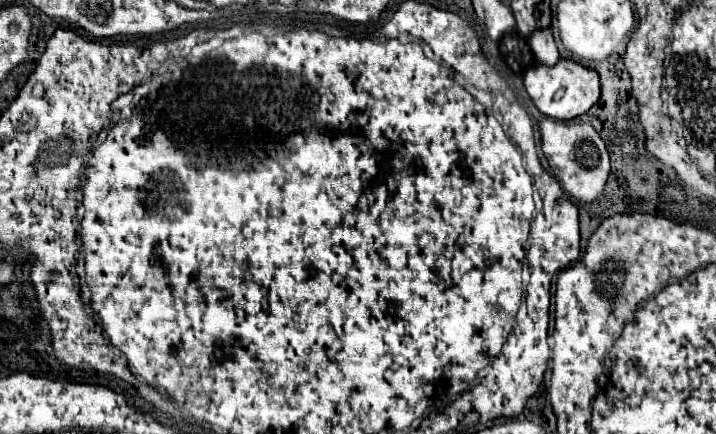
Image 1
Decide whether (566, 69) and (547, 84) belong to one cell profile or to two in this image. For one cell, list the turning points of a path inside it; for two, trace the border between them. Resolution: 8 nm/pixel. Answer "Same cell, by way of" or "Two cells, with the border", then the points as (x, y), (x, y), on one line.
Same cell, by way of (558, 79)

